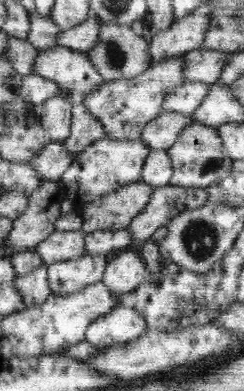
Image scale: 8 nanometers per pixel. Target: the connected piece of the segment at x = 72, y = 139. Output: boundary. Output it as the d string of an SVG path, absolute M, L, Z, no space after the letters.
M74 93L67 95L72 101L71 132L64 141L64 148L74 156L74 159L86 149L92 142L106 137L104 127L97 117L90 113L90 110L82 104L82 101L75 97Z

